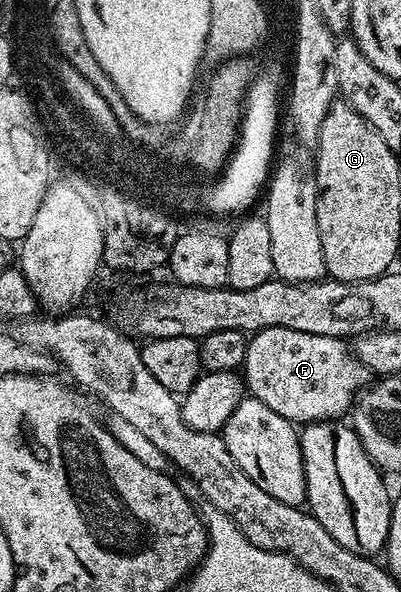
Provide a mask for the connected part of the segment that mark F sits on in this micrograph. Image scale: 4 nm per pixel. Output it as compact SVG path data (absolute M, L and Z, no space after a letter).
M270 326L250 335L241 377L246 393L261 400L261 404L273 408L277 416L285 416L285 420L292 424L310 424L342 419L350 411L360 391L372 381L373 375L365 368L365 364L361 364L352 347L342 338L313 336L309 332L297 332L293 328Z

